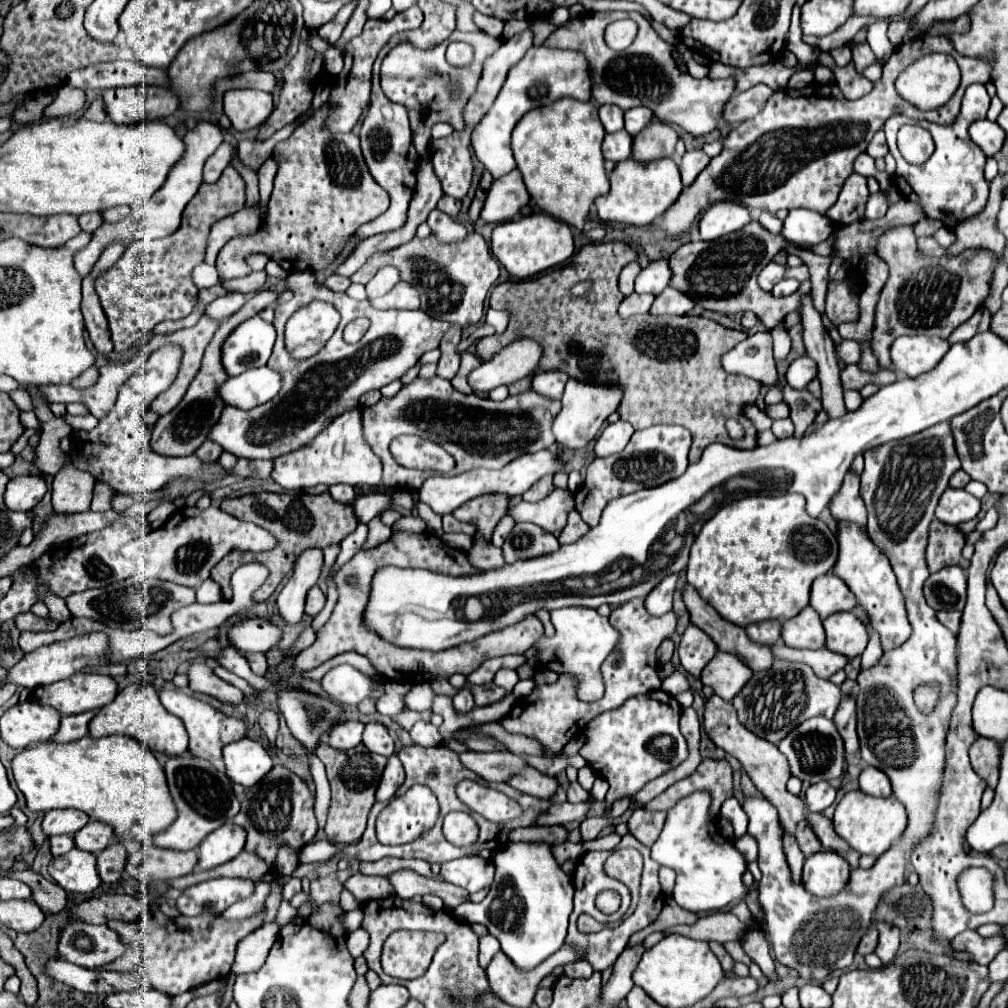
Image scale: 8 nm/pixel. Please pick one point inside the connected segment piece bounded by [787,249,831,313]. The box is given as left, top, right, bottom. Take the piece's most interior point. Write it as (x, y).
(819, 266)

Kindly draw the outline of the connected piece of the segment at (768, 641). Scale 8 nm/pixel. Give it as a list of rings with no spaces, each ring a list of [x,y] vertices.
[[[775,619],[751,623],[745,627],[745,631],[751,641],[761,643],[761,645],[775,645],[781,639],[781,623]]]

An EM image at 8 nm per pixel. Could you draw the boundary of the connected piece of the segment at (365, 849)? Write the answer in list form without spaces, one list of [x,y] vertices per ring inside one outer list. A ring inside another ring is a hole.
[[[377,801],[371,811],[369,811],[369,821],[367,821],[367,829],[361,837],[361,841],[357,845],[349,845],[345,849],[345,855],[347,857],[357,857],[359,861],[375,861],[375,859],[383,859],[383,851],[385,851],[385,845],[381,845],[377,839],[375,839],[375,817],[377,813],[385,807],[383,801]]]

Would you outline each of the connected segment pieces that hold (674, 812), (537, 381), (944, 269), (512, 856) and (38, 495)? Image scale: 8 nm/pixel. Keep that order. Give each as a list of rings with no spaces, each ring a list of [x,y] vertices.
[[[707,791],[681,799],[673,809],[669,809],[667,823],[651,847],[651,857],[667,857],[667,865],[677,871],[673,899],[683,909],[695,913],[723,909],[731,901],[741,901],[747,895],[747,887],[743,885],[747,861],[733,847],[731,839],[717,831],[715,819],[709,817],[709,805],[711,795],[707,795]]]
[[[543,371],[533,377],[533,391],[547,399],[561,399],[565,383],[569,381],[569,375],[563,371]]]
[[[903,225],[889,229],[879,237],[877,257],[881,257],[889,265],[889,279],[881,291],[881,299],[877,305],[877,317],[875,317],[875,331],[871,341],[871,351],[877,357],[881,369],[891,367],[889,359],[889,347],[899,335],[937,335],[937,337],[949,337],[955,327],[965,323],[977,307],[987,299],[989,285],[993,281],[995,267],[999,263],[999,257],[989,249],[967,249],[955,257],[917,257],[913,249],[913,225]]]
[[[509,841],[493,855],[495,879],[481,903],[463,903],[455,917],[463,923],[481,923],[501,943],[501,951],[519,967],[533,969],[563,947],[569,913],[573,911],[573,879],[563,873],[551,853],[551,843]]]
[[[21,475],[7,483],[5,505],[13,511],[31,511],[45,495],[45,479],[39,475]]]

